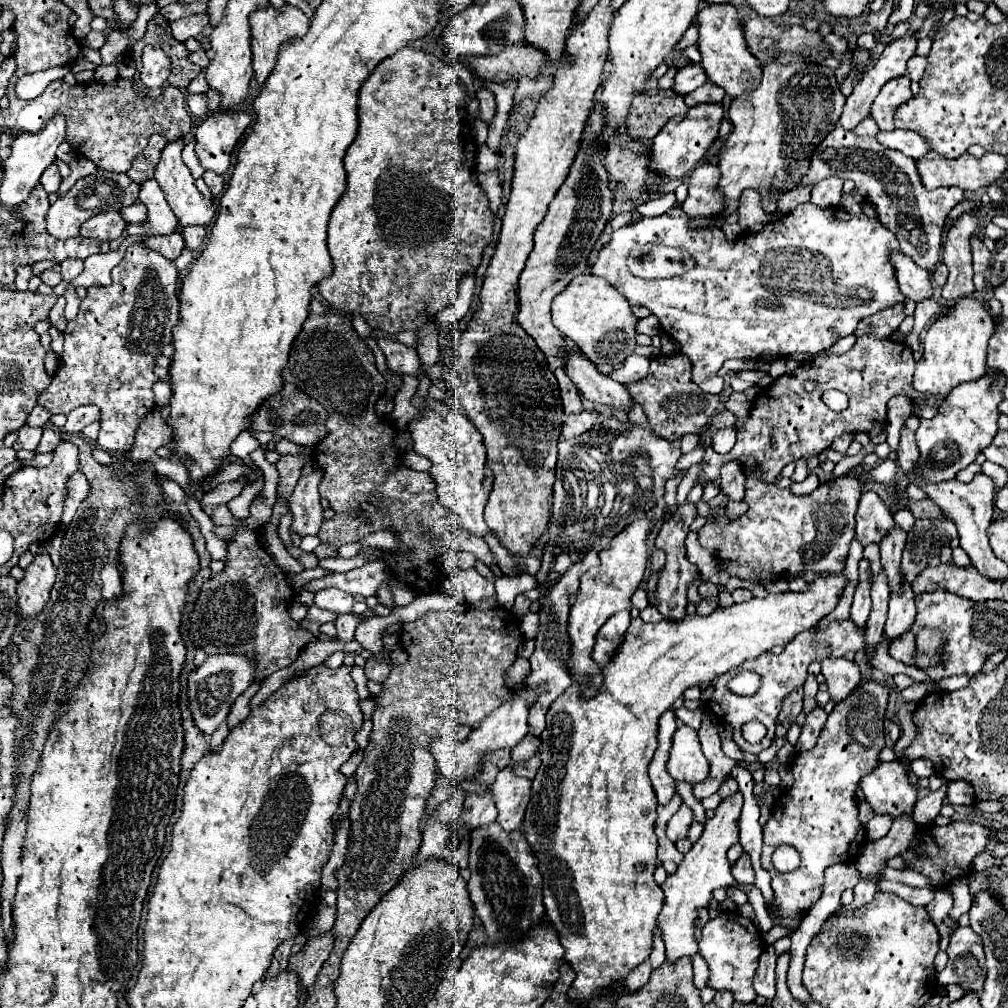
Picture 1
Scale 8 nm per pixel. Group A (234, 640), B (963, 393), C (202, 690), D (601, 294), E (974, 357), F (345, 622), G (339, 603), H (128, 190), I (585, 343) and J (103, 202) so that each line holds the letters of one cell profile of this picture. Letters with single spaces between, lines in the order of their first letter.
A
B
C
D I
E
F
G
H J

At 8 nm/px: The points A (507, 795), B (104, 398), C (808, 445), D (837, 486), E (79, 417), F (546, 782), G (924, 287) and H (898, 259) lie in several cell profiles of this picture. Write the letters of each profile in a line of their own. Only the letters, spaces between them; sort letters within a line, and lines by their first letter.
A
B
C
D
E
F
G H

